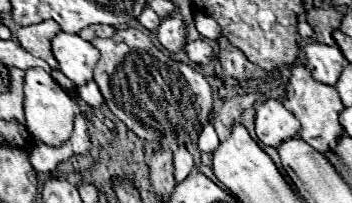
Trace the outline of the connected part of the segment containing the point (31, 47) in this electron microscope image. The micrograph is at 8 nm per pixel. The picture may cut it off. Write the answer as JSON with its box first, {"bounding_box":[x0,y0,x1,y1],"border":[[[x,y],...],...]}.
{"bounding_box":[17,19,59,69],"border":[[[47,19],[37,25],[21,27],[17,31],[17,39],[23,45],[23,49],[27,49],[31,55],[41,57],[43,61],[47,61],[51,65],[51,69],[57,69],[59,65],[51,53],[51,39],[57,33],[59,33],[59,25],[53,19]]]}

